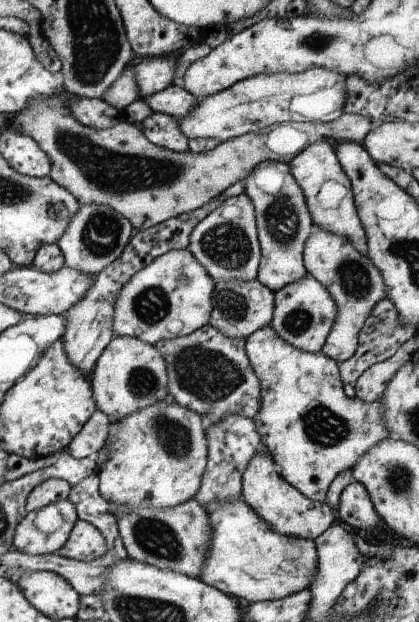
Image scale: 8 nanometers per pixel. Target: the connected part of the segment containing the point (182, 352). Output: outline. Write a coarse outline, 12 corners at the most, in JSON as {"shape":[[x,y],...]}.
{"shape":[[210,323],[156,343],[171,399],[207,424],[257,417],[247,350]]}

